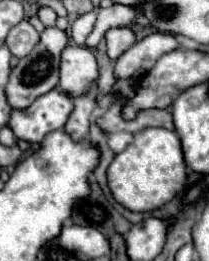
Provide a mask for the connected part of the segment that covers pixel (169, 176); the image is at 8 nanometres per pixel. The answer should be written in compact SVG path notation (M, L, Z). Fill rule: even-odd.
M149 127L135 133L133 143L119 155L107 169L107 181L113 197L125 205L129 211L153 211L169 203L185 185L187 171L181 151L181 141L175 131Z

